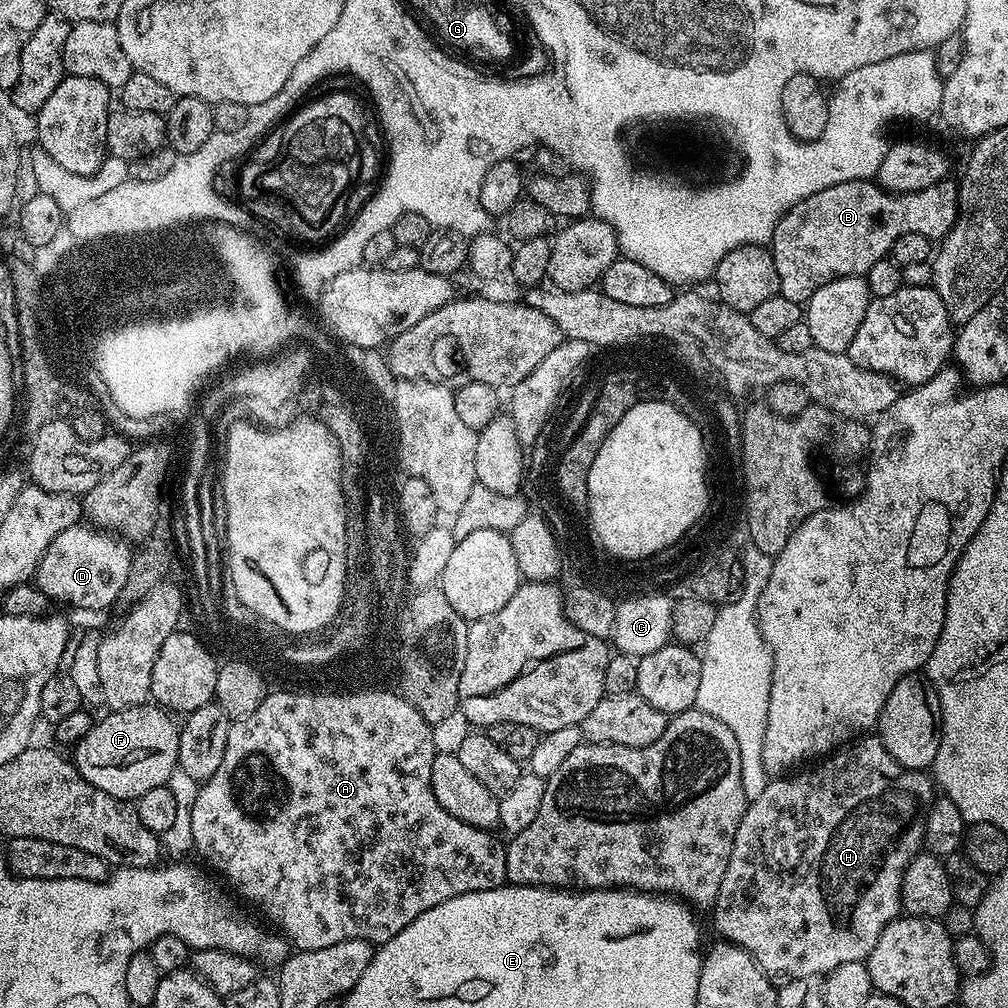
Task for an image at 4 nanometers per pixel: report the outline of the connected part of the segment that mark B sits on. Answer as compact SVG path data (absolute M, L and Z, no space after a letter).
M851 180L850 182L842 182L841 184L830 186L828 189L820 190L810 195L805 200L798 202L791 208L791 211L778 221L776 229L773 232L770 241L770 251L774 258L774 266L778 266L778 282L780 283L780 295L790 298L790 302L803 305L814 294L814 290L818 290L822 286L826 286L826 282L836 280L840 276L863 276L867 277L870 266L874 266L874 262L885 259L892 251L892 244L902 238L902 234L922 234L927 240L939 242L944 239L944 235L954 226L958 215L958 188L955 183L941 182L939 184L931 184L929 188L923 188L917 192L888 192L881 188L879 183L867 180Z

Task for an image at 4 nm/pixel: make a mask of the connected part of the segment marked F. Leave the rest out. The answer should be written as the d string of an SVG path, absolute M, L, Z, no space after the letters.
M152 702L142 703L137 706L137 708L123 708L120 712L109 711L107 715L108 716L102 717L101 720L99 717L99 719L93 723L91 730L88 731L77 744L74 745L74 752L76 752L74 763L81 778L83 778L86 782L90 782L98 790L102 790L106 794L110 794L116 800L126 800L129 802L139 800L142 794L146 794L146 790L154 790L155 788L165 787L170 777L172 777L172 773L177 771L178 761L180 758L180 730L175 723L172 725L173 717L169 715L165 709Z

